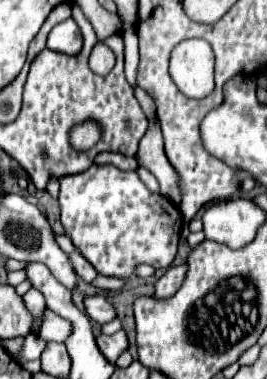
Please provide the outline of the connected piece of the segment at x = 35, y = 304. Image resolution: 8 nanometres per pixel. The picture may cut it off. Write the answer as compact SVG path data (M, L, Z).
M33 288L23 296L25 300L25 306L31 310L31 316L33 316L33 334L39 332L41 324L43 324L43 312L45 312L45 304L43 304L43 296L33 292Z

